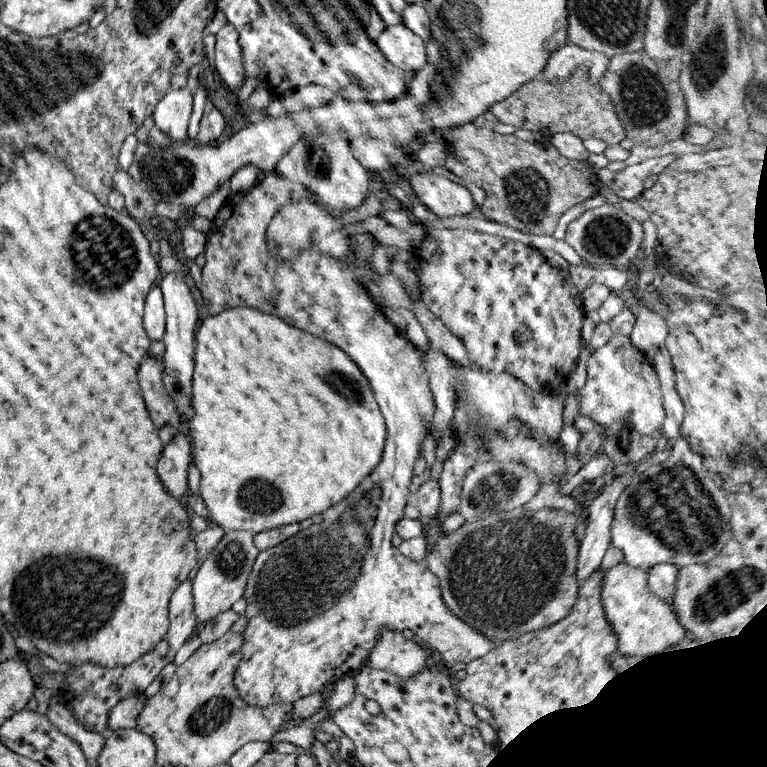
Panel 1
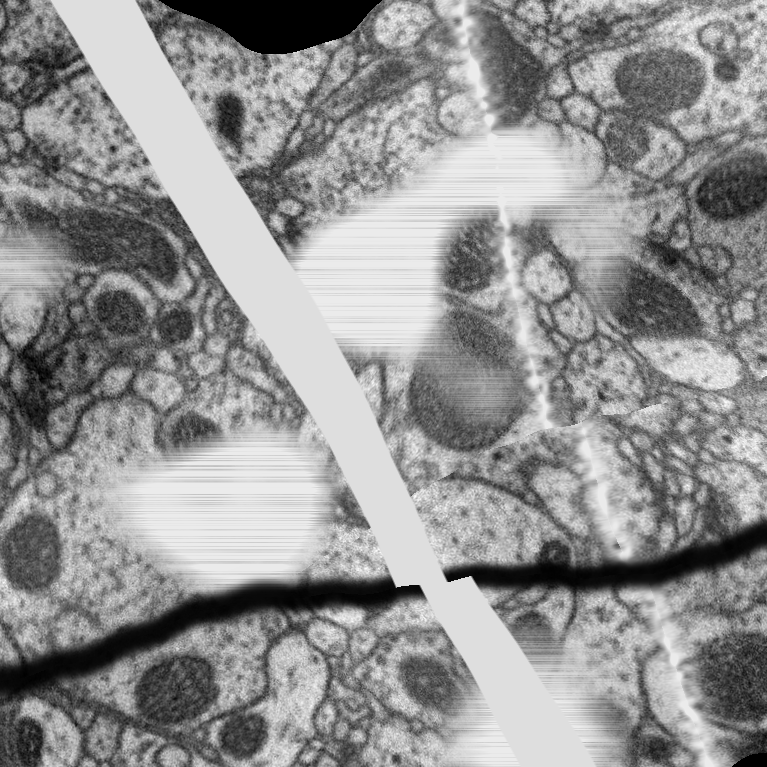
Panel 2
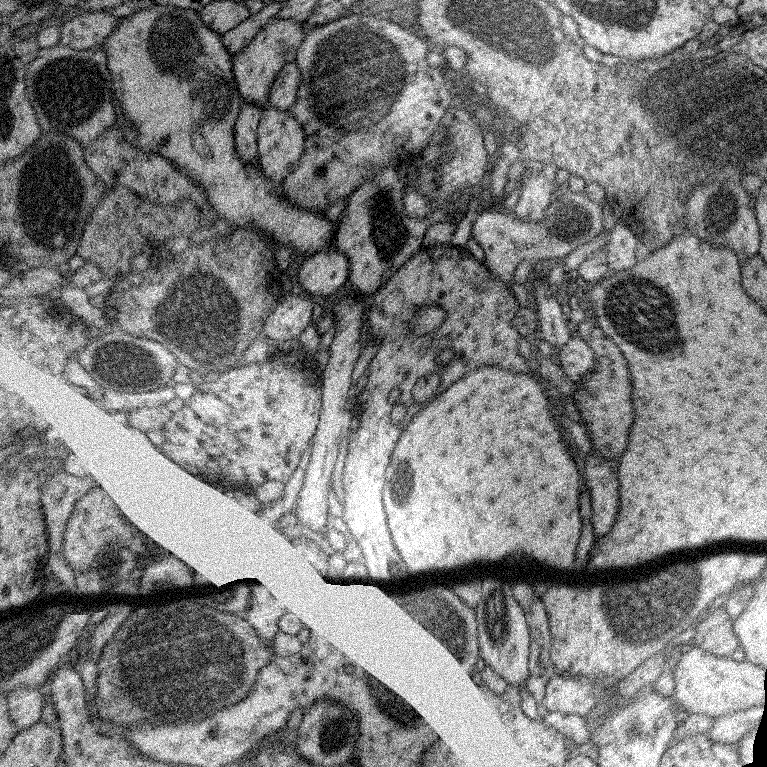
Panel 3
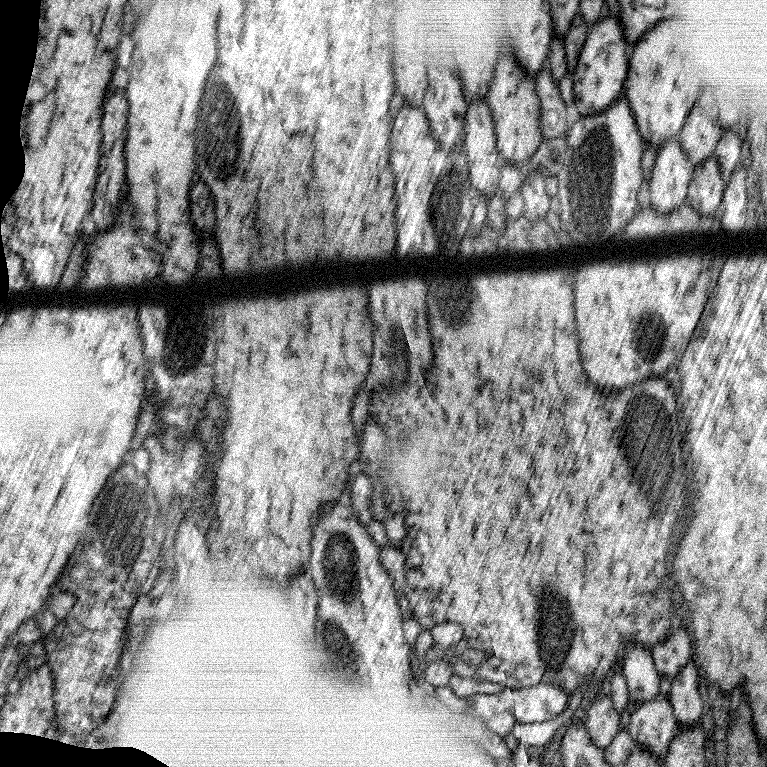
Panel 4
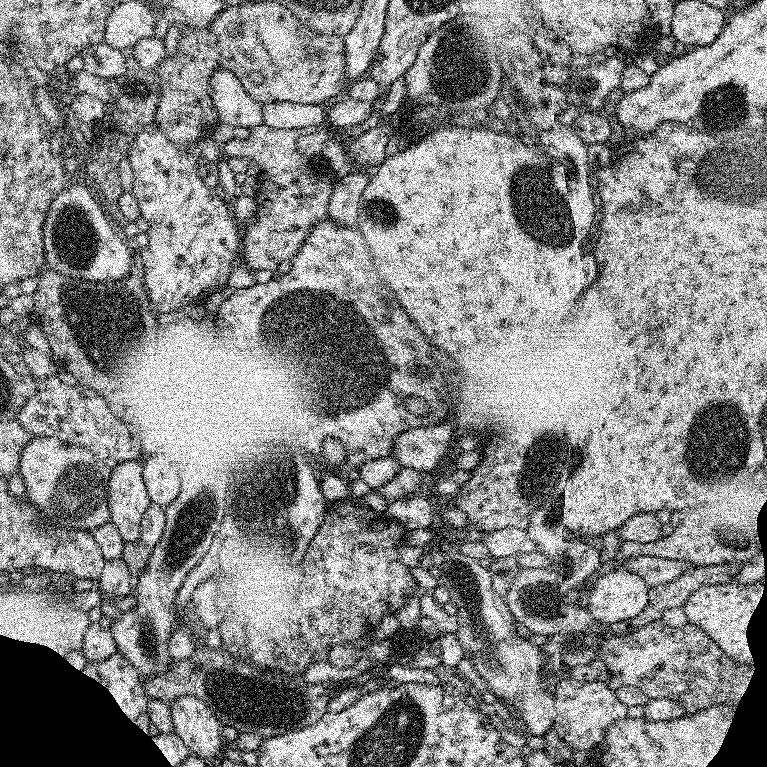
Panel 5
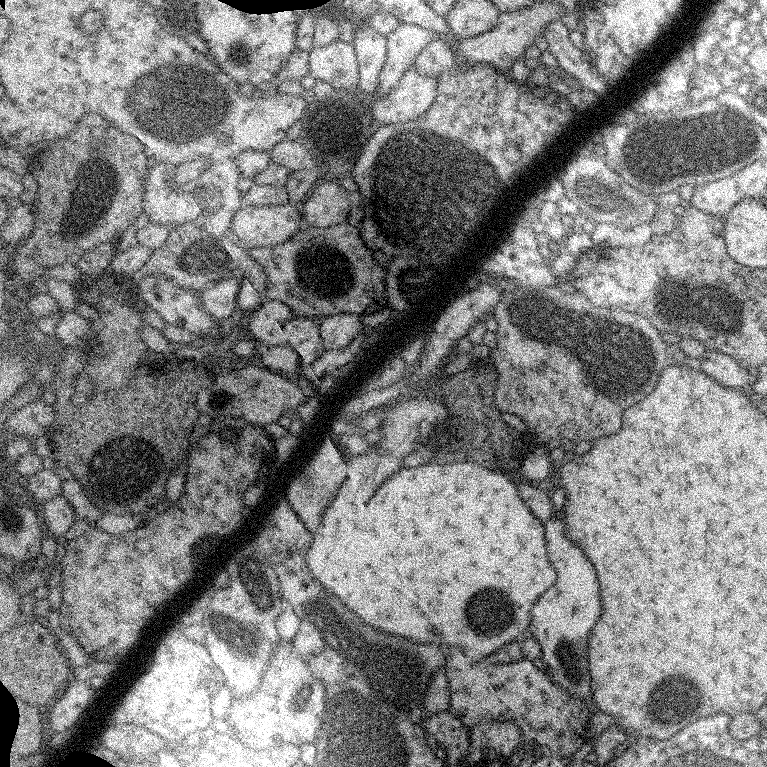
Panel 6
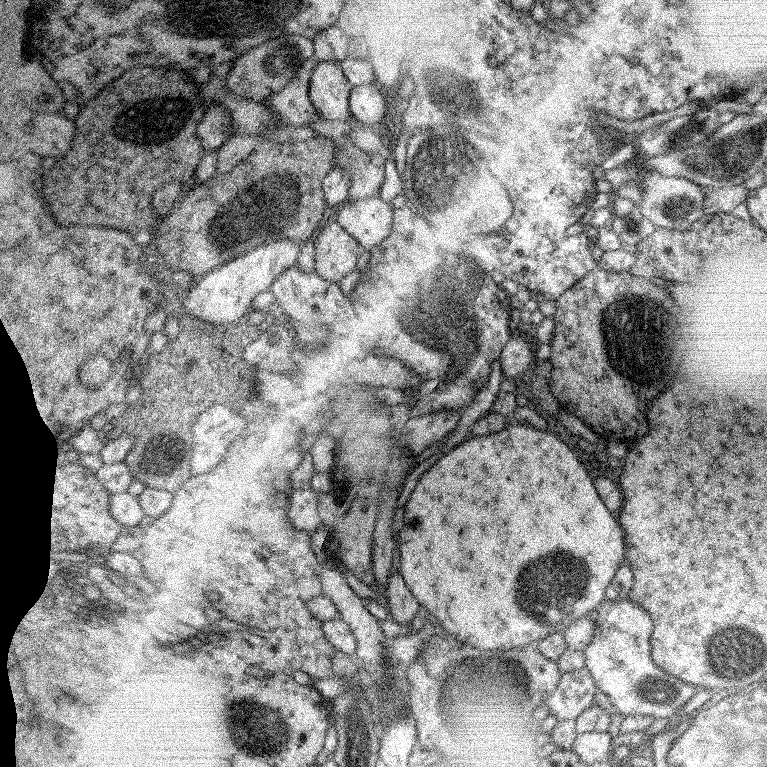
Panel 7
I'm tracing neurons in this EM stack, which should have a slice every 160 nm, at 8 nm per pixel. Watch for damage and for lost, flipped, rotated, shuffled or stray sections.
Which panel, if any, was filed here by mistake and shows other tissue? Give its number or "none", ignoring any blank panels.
4

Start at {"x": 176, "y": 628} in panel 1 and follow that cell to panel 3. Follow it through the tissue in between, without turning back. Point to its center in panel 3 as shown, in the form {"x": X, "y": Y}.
{"x": 539, "y": 651}

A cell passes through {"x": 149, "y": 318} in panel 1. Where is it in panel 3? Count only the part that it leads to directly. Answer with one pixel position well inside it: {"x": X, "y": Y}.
{"x": 576, "y": 359}

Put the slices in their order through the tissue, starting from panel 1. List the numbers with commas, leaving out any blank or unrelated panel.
1, 3, 5, 2, 7, 6

